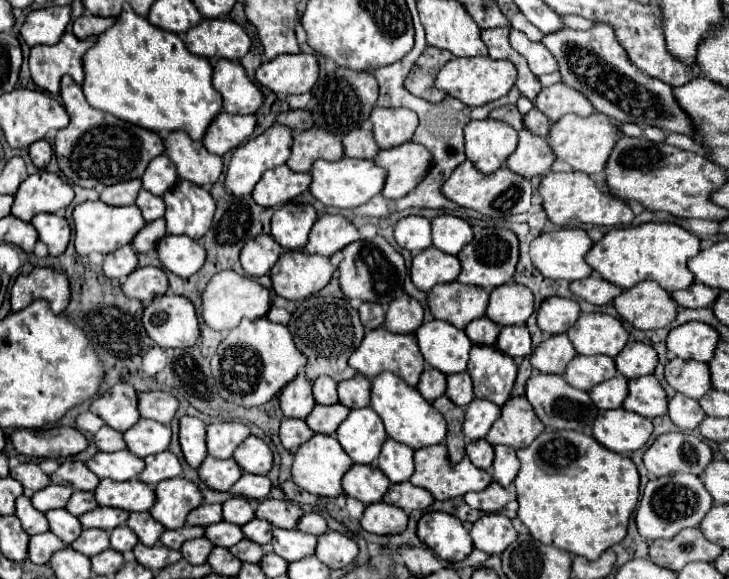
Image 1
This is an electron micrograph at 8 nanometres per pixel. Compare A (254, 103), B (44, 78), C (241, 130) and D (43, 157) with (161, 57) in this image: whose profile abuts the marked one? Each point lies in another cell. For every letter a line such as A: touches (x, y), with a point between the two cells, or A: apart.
A: touches (215, 88)
B: touches (82, 61)
C: touches (209, 124)
D: apart

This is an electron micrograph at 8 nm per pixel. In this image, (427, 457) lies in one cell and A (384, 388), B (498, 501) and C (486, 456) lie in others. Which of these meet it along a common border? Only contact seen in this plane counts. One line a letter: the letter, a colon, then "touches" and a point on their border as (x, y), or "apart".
A: touches (424, 447)
B: touches (479, 490)
C: touches (475, 465)

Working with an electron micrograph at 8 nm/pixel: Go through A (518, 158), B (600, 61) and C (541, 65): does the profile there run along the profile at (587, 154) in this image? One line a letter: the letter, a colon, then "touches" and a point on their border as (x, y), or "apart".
A: touches (551, 150)
B: touches (607, 116)
C: apart

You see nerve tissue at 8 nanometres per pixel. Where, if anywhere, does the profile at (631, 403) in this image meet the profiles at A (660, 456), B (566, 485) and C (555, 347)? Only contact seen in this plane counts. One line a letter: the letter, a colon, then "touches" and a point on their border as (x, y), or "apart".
A: apart
B: apart
C: apart

